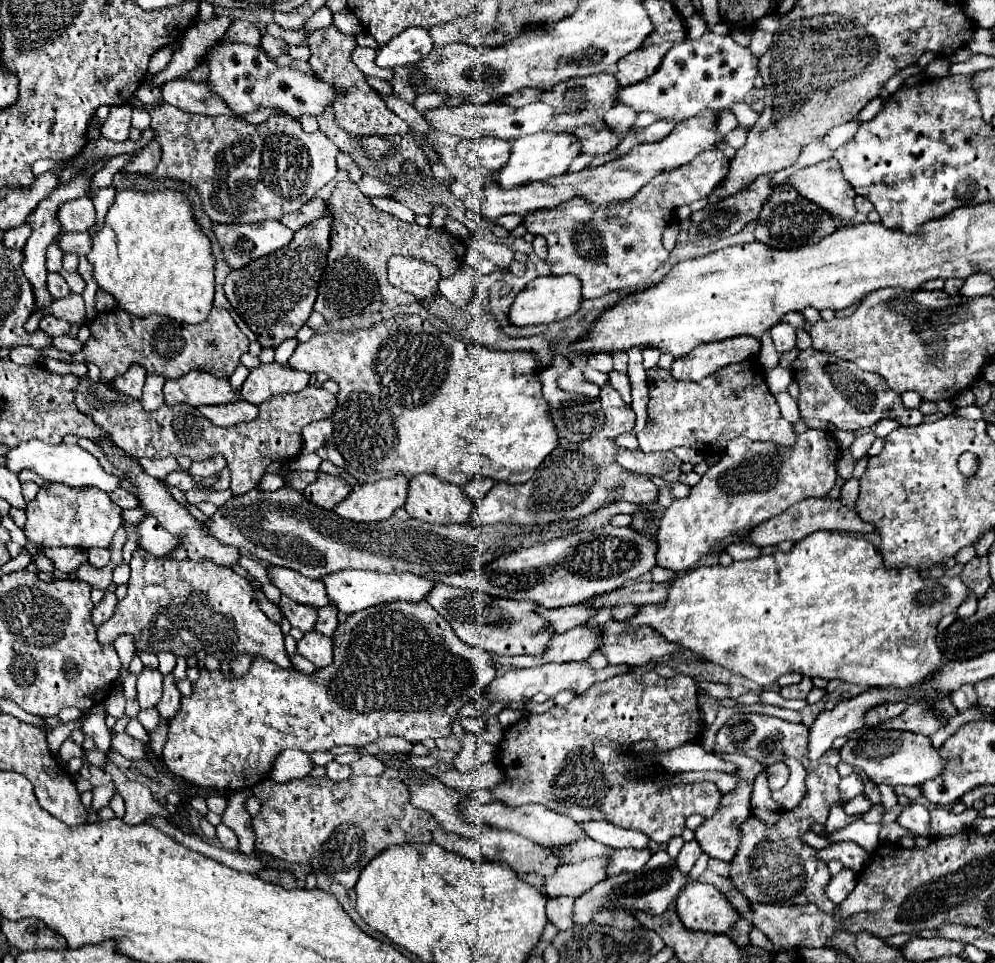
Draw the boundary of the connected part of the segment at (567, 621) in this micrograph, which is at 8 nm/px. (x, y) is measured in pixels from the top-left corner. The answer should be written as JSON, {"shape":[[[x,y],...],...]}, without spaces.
{"shape":[[[536,605],[534,609],[546,623],[554,627],[554,633],[566,633],[572,627],[582,625],[586,617],[594,617],[598,613],[596,609],[586,609],[586,605],[572,605],[572,607],[558,607],[558,609],[546,609]]]}

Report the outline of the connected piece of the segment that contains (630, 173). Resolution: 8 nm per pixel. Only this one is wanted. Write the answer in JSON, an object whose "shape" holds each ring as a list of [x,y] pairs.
{"shape":[[[706,109],[696,117],[690,117],[682,123],[678,123],[674,127],[674,131],[664,137],[662,141],[656,143],[638,143],[636,147],[632,147],[628,153],[618,155],[616,159],[600,165],[600,167],[588,167],[580,173],[566,173],[562,177],[554,177],[554,181],[542,181],[542,183],[534,183],[534,185],[520,185],[518,189],[510,189],[506,193],[502,193],[502,189],[498,189],[494,185],[494,181],[484,189],[484,203],[482,203],[482,213],[488,219],[498,219],[500,215],[508,215],[508,213],[518,213],[518,215],[528,215],[536,209],[552,209],[558,207],[574,197],[580,197],[596,207],[602,209],[610,209],[612,203],[618,201],[628,201],[632,199],[652,177],[660,175],[660,173],[668,173],[674,171],[686,163],[690,163],[698,153],[702,151],[710,151],[710,149],[718,149],[720,143],[726,143],[726,137],[718,133],[718,111]]]}

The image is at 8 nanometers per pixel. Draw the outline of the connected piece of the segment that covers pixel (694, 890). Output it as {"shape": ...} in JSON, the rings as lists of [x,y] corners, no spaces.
{"shape":[[[692,881],[680,891],[676,909],[682,925],[690,931],[726,933],[740,919],[728,899],[714,885],[700,881]]]}

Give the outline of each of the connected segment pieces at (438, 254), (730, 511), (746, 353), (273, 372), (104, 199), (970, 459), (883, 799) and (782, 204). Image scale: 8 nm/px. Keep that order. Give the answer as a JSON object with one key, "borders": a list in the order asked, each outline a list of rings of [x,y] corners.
{"borders":[[[[350,179],[336,183],[328,203],[334,215],[332,247],[328,253],[328,269],[324,273],[326,279],[320,283],[320,295],[314,303],[314,311],[324,315],[326,321],[378,313],[404,303],[420,303],[416,297],[398,293],[398,289],[390,285],[386,263],[392,255],[406,255],[434,263],[442,277],[454,275],[464,263],[466,243],[460,237],[452,235],[446,227],[420,227],[376,209]]],[[[808,429],[798,435],[798,441],[792,449],[780,449],[774,443],[756,443],[746,437],[736,437],[724,449],[720,461],[712,465],[698,485],[692,487],[686,499],[674,499],[672,505],[664,511],[658,527],[658,567],[668,567],[672,571],[688,571],[702,557],[714,553],[720,541],[726,537],[738,535],[746,537],[754,527],[784,513],[790,505],[808,499],[808,497],[826,497],[836,481],[836,441],[830,433],[820,429]]],[[[734,337],[734,341],[718,341],[700,345],[694,353],[680,357],[672,363],[672,377],[678,381],[700,381],[718,369],[754,359],[760,351],[760,341],[754,337]]],[[[274,361],[252,369],[246,383],[240,389],[240,395],[254,405],[262,405],[274,395],[302,391],[308,385],[308,379],[310,379],[308,373],[278,365]]],[[[106,187],[106,189],[100,189],[100,191],[96,193],[96,197],[92,199],[92,201],[94,201],[94,209],[96,209],[96,223],[88,229],[90,235],[94,235],[94,233],[98,233],[98,231],[102,229],[104,217],[106,217],[106,213],[108,213],[110,205],[114,203],[114,197],[116,197],[114,187]]],[[[970,452],[963,453],[959,458],[958,468],[963,475],[973,475],[978,468],[977,457]]],[[[878,785],[878,789],[880,789],[880,803],[882,803],[882,807],[886,811],[890,811],[896,805],[896,801],[898,801],[896,795],[894,795],[894,791],[888,785]]],[[[786,185],[786,187],[774,189],[774,193],[764,201],[762,211],[756,219],[754,237],[756,241],[770,245],[774,249],[796,249],[800,245],[818,243],[826,235],[834,233],[838,227],[842,227],[838,225],[838,221],[832,221],[828,213],[822,213],[822,209],[818,209],[814,203],[806,201],[804,197],[798,197],[798,193],[794,193],[794,189]]]]}

